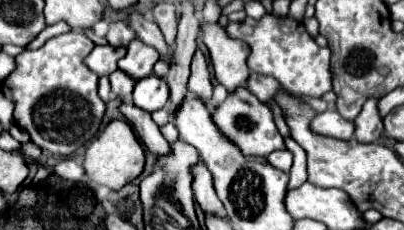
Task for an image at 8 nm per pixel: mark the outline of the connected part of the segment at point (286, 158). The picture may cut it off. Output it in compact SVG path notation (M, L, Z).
M279 149L279 151L269 153L269 155L267 155L267 161L269 161L271 165L275 165L277 169L283 169L283 171L287 173L287 171L291 169L293 155L291 155L291 151L287 151L287 149Z

